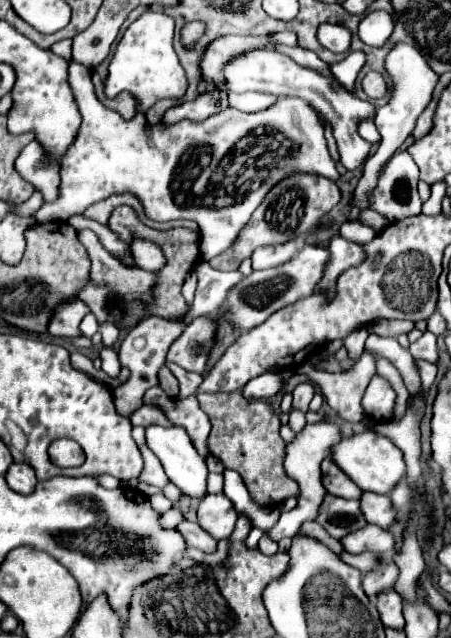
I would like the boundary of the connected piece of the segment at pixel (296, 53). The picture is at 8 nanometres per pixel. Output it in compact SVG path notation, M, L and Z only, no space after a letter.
M273 47L273 49L283 53L283 55L287 55L287 57L291 57L293 61L297 61L303 67L309 67L309 69L315 69L315 71L319 71L323 75L333 77L329 67L327 67L327 63L323 63L313 51L307 51L307 49L301 49L301 47Z

